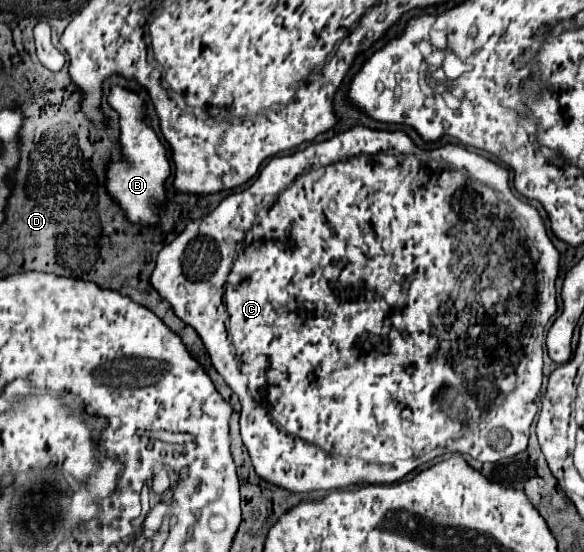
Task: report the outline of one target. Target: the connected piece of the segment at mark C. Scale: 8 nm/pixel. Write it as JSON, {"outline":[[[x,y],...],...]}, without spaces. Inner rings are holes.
{"outline":[[[353,127],[327,141],[311,143],[303,151],[299,149],[291,155],[273,157],[261,169],[259,177],[251,187],[225,197],[215,211],[211,211],[203,219],[191,221],[185,227],[185,231],[177,235],[173,243],[165,245],[159,251],[157,267],[151,275],[151,285],[165,301],[169,301],[169,305],[175,309],[175,315],[179,315],[183,323],[191,325],[197,331],[211,357],[213,367],[225,379],[225,383],[237,393],[241,404],[239,424],[242,441],[251,455],[257,475],[269,483],[275,483],[293,493],[305,493],[317,489],[329,491],[355,483],[395,483],[413,469],[417,469],[419,465],[423,465],[427,459],[437,457],[439,449],[443,451],[451,447],[451,453],[471,455],[473,459],[483,463],[485,461],[493,463],[505,457],[513,457],[527,449],[529,427],[537,413],[535,397],[541,389],[541,379],[543,379],[541,369],[543,369],[545,327],[557,311],[555,277],[559,267],[559,253],[553,247],[551,239],[547,237],[543,219],[539,217],[537,209],[531,207],[529,203],[523,203],[511,193],[507,183],[509,177],[507,169],[459,145],[447,145],[431,151],[429,155],[431,157],[427,157],[427,151],[415,147],[413,141],[403,131],[391,133],[391,131],[375,131],[367,127]],[[452,221],[455,221],[455,229],[459,231],[457,235],[448,233],[452,228]],[[523,227],[527,233],[527,241],[531,241],[531,245],[523,241]],[[323,393],[333,395],[333,399],[323,397]],[[323,451],[329,455],[329,459],[323,459]]]}

